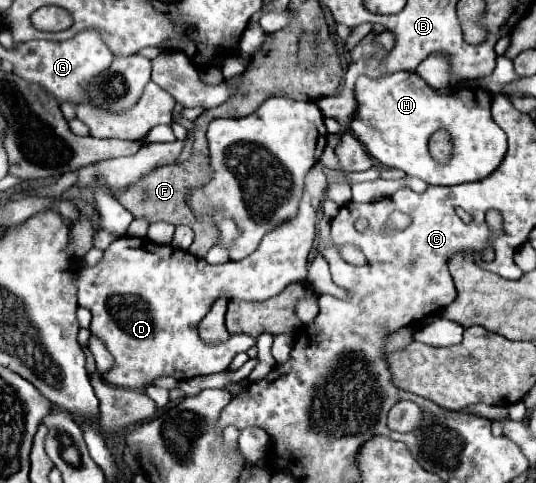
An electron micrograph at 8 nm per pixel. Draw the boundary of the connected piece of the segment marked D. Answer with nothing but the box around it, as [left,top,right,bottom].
[75,162,327,388]

